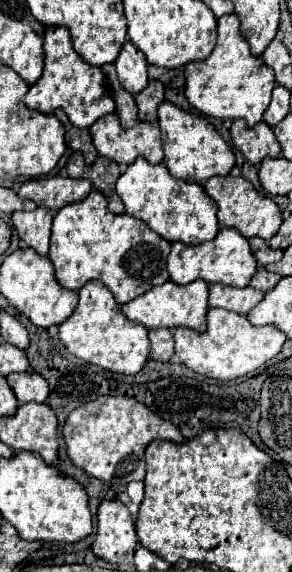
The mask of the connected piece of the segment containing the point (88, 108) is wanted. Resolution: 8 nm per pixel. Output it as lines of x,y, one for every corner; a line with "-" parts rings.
49,27
45,31
45,69
43,69
43,75
41,79
29,87
27,95
25,95
25,105
33,111
39,111
39,113
53,113
55,109
63,109
69,117
69,121
79,127
79,129
89,129
99,117
103,115
109,115
115,111
115,101
111,97
111,93
107,93
107,81
105,81
105,75
99,67
93,67
89,63
85,63
71,47
71,41
69,41
69,31
65,27

